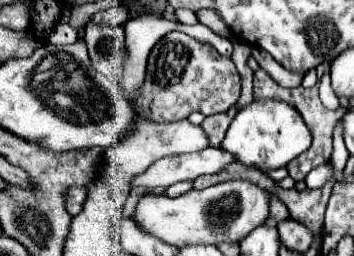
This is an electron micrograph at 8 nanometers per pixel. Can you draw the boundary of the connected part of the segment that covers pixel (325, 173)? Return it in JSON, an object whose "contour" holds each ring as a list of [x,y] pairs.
{"contour":[[[328,163],[328,165],[320,165],[320,167],[312,169],[312,171],[306,175],[306,185],[312,187],[312,189],[318,189],[318,187],[326,185],[326,181],[330,181],[332,175],[334,175],[334,173],[332,173],[332,165],[330,165],[330,163]]]}

